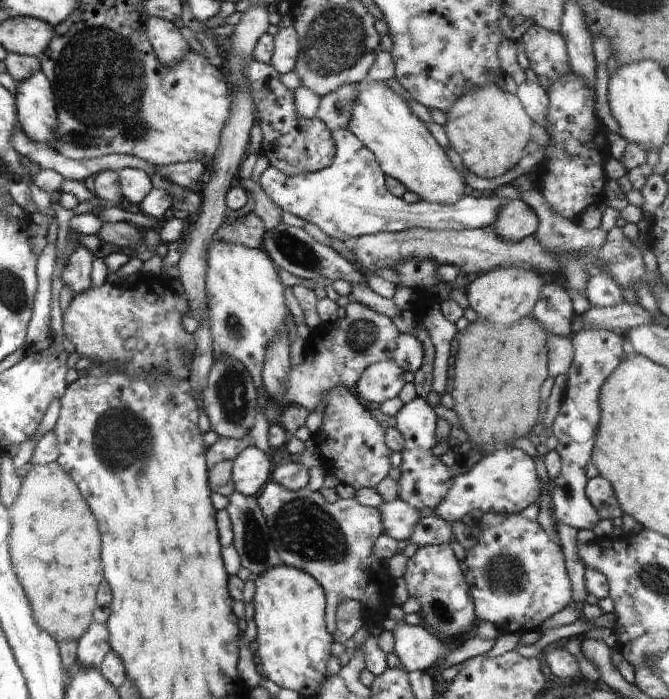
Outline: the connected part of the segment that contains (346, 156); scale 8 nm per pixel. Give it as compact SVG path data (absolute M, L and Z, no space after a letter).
M347 128L331 131L334 140L334 158L330 166L317 172L286 176L282 170L268 166L261 174L259 186L276 206L284 212L318 226L329 238L348 244L352 238L372 234L396 234L412 228L424 230L466 230L492 227L506 198L494 195L486 198L465 196L455 204L439 204L420 201L406 203L393 196L386 187L387 175L380 169L374 154Z

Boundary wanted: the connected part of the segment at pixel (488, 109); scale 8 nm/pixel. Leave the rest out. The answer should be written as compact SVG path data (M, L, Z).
M494 83L472 88L458 96L450 110L446 110L446 116L442 128L449 146L459 154L468 171L484 179L502 176L516 166L523 158L524 148L532 140L533 121L523 110L520 100Z

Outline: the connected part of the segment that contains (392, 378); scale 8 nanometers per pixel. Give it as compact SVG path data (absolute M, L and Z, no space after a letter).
M392 359L370 364L356 384L356 394L371 406L398 397L404 386L403 371Z

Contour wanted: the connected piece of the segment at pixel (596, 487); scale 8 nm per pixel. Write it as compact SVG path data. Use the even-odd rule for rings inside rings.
M600 476L589 479L585 492L586 498L594 506L599 519L612 521L615 518L622 517L623 511L619 506L612 486L610 486L610 482Z

